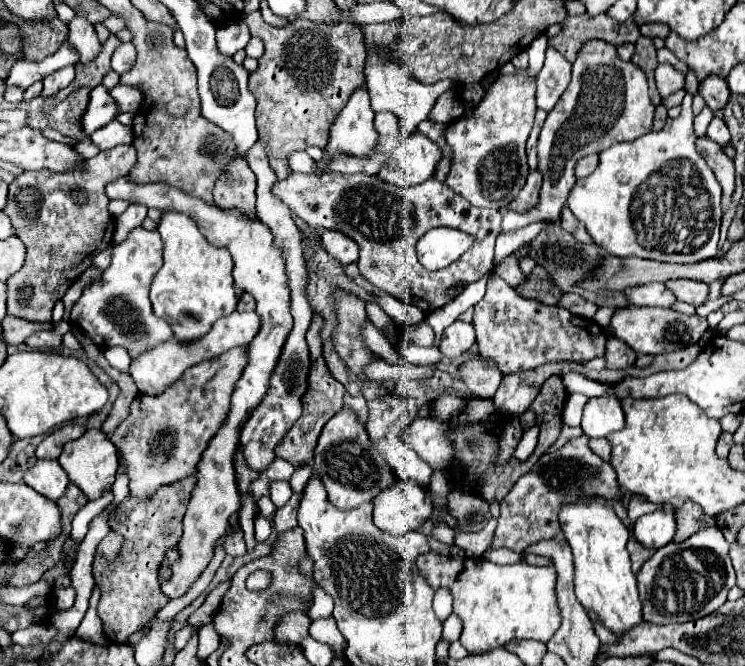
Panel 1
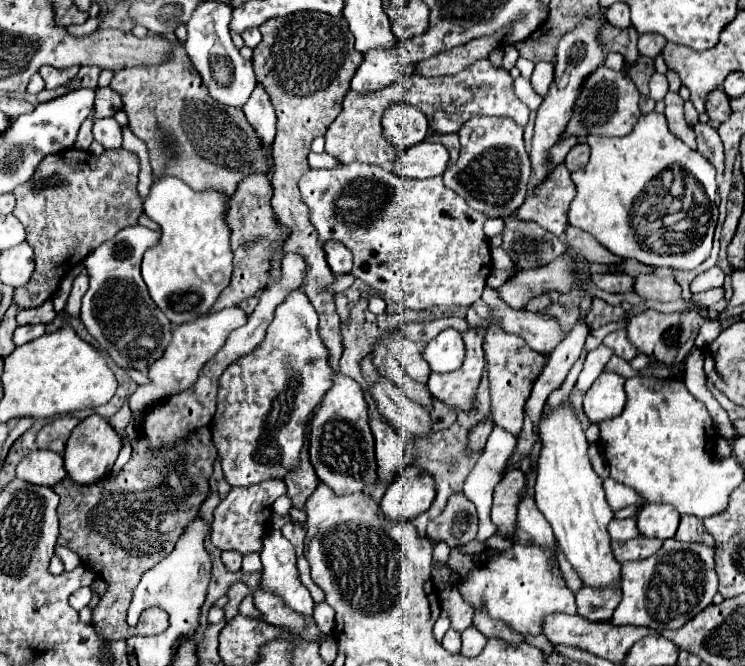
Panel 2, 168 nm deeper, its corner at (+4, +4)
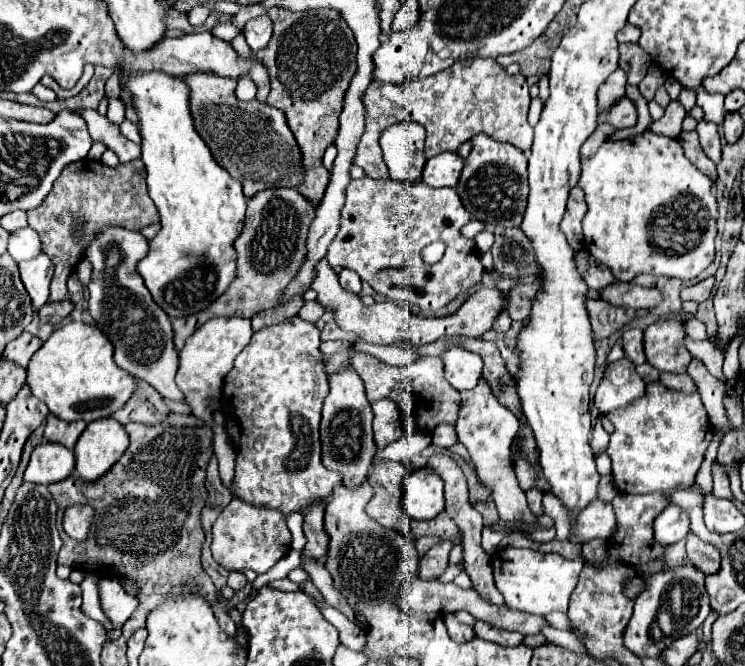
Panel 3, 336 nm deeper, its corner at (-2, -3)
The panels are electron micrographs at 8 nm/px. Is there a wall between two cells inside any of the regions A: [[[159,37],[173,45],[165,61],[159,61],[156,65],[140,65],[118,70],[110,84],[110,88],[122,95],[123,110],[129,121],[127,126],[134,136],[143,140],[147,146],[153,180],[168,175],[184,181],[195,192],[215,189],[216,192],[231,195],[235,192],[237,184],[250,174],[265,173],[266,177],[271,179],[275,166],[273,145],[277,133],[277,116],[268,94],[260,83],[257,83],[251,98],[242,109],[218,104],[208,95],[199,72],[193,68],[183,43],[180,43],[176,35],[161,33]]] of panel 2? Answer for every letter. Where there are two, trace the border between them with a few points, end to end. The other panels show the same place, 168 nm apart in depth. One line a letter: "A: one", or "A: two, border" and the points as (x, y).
A: two, border (242, 109), (247, 122), (255, 131), (261, 143), (262, 153), (268, 164), (265, 172)

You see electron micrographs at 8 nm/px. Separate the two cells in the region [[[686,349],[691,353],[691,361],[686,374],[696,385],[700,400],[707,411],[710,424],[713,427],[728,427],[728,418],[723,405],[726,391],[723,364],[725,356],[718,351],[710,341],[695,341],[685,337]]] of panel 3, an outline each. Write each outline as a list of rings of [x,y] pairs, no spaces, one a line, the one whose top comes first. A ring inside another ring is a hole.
[[[686,336],[685,346],[691,356],[695,356],[704,363],[704,366],[713,377],[716,377],[718,381],[725,381],[725,376],[723,375],[725,356],[718,351],[716,345],[712,345],[708,340],[695,341],[695,339]]]
[[[691,356],[686,374],[691,377],[694,385],[696,385],[696,390],[707,411],[711,426],[728,427],[728,418],[726,418],[723,405],[724,394],[727,394],[726,382],[718,381],[716,377],[713,377],[704,363],[695,356]]]

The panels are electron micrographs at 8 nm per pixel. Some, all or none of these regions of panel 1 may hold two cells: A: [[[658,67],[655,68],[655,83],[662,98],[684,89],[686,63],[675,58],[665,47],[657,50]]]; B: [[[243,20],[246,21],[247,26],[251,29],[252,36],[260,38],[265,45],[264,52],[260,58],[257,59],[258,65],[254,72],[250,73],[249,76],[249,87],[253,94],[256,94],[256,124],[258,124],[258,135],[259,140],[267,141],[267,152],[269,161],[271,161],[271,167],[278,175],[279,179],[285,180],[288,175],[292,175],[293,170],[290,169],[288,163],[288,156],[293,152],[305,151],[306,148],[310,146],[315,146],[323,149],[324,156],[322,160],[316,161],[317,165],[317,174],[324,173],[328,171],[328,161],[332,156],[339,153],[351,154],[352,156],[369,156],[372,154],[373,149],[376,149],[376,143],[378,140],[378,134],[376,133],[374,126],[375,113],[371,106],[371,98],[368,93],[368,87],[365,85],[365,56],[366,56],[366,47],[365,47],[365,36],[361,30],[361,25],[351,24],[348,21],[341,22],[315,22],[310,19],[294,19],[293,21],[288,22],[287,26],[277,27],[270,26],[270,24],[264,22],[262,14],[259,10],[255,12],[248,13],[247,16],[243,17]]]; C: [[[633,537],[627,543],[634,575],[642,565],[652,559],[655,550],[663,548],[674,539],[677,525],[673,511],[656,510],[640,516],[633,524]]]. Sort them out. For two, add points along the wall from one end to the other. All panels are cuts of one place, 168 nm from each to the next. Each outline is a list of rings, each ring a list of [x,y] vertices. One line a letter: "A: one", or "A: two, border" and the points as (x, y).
A: two, border (659, 63), (669, 63), (684, 75)
B: two, border (365, 85), (359, 87), (349, 97), (336, 116), (330, 128), (327, 144), (322, 148)
C: two, border (633, 537), (644, 545), (654, 551)

